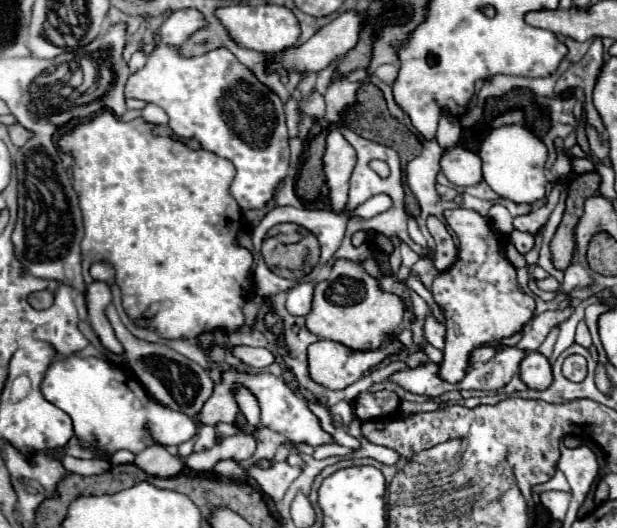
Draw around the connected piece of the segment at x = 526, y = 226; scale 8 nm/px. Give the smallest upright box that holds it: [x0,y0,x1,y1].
[514,183,566,233]

